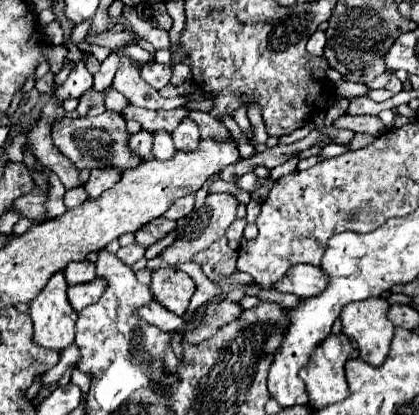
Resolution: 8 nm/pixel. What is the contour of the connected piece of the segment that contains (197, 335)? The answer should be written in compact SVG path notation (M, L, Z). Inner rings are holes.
M224 299L222 303L216 303L216 305L208 305L200 327L196 327L194 331L182 333L182 339L184 339L184 343L196 345L196 343L208 339L210 335L214 335L218 331L218 327L238 319L240 313L242 313L242 307L238 303L232 303L230 299Z

